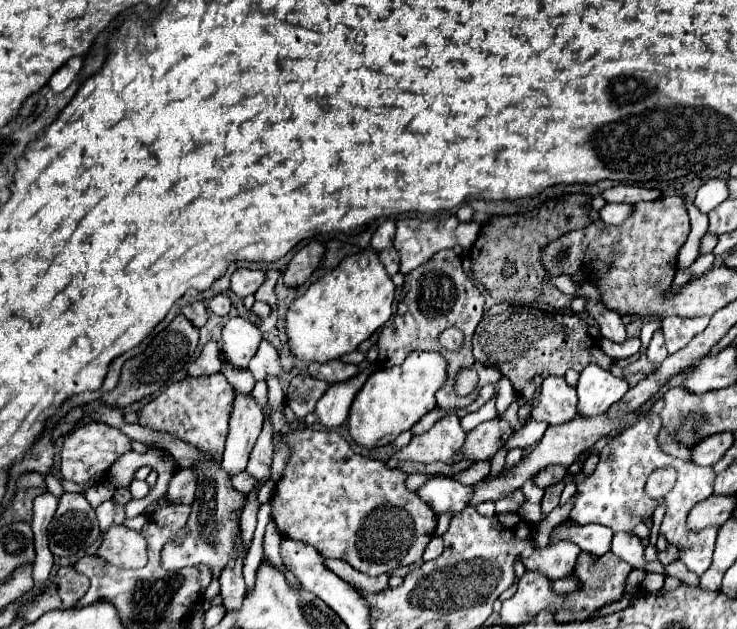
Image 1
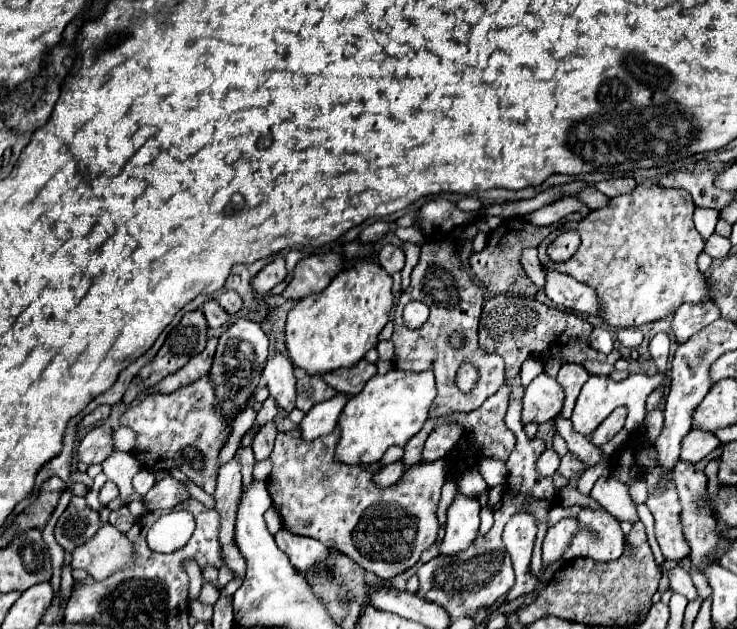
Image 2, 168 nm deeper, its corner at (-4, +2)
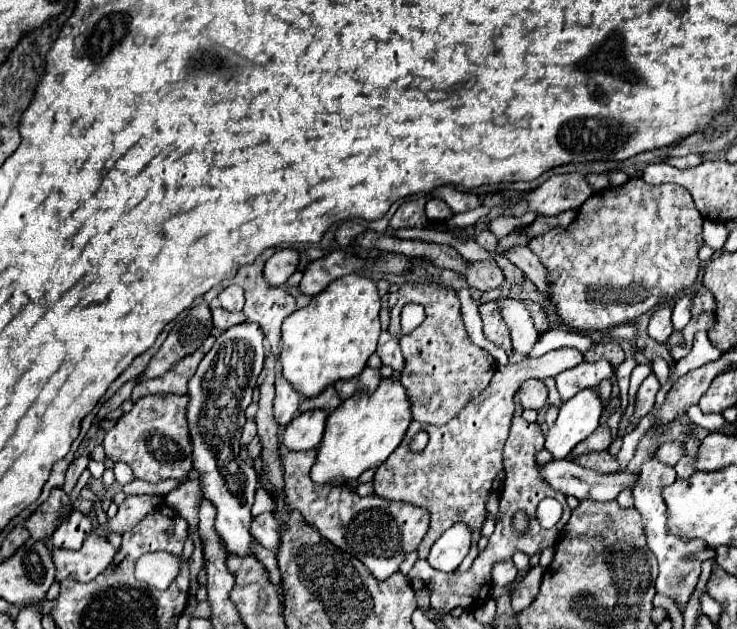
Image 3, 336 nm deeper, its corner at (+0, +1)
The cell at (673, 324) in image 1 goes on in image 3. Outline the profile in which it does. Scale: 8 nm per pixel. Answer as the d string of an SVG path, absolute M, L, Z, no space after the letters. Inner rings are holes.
M700 287L692 305L692 315L700 315L702 311L716 311L716 301L712 297L712 293L706 287Z

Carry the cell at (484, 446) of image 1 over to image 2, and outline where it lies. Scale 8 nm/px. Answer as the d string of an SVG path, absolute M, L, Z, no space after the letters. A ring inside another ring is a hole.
M340 428L316 440L304 440L302 436L278 432L274 452L270 454L274 468L268 478L268 492L272 496L274 508L282 516L282 526L286 530L298 536L316 538L326 548L336 548L338 552L352 558L364 570L374 572L378 578L390 580L396 574L412 568L420 560L420 554L436 542L436 534L440 528L436 520L436 508L440 500L440 488L446 482L444 476L448 472L448 462L436 460L430 464L414 464L402 474L402 478L396 484L380 488L374 484L374 472L370 472L366 466L348 466L336 462L334 454L338 440Z

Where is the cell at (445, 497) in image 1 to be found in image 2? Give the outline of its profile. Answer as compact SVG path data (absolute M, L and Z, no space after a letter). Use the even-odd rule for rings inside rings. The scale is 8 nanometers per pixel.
M456 492L446 516L446 536L440 546L440 554L458 554L470 546L478 534L480 502L476 496Z

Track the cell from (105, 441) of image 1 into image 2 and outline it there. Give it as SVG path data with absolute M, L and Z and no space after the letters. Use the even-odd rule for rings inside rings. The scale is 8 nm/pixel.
M108 424L92 428L78 446L78 472L86 472L92 464L102 464L114 450L112 428Z

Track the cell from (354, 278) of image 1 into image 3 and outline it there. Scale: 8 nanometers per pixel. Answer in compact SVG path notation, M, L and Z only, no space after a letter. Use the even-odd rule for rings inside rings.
M344 275L342 279L336 279L332 285L328 285L322 293L312 297L312 303L308 307L302 307L294 311L286 321L282 323L282 349L280 349L280 363L282 363L282 377L290 381L296 393L302 397L318 397L328 385L334 385L342 379L354 379L358 377L368 357L376 351L378 335L380 335L380 295L376 289L376 283L372 279L366 279L362 275Z

